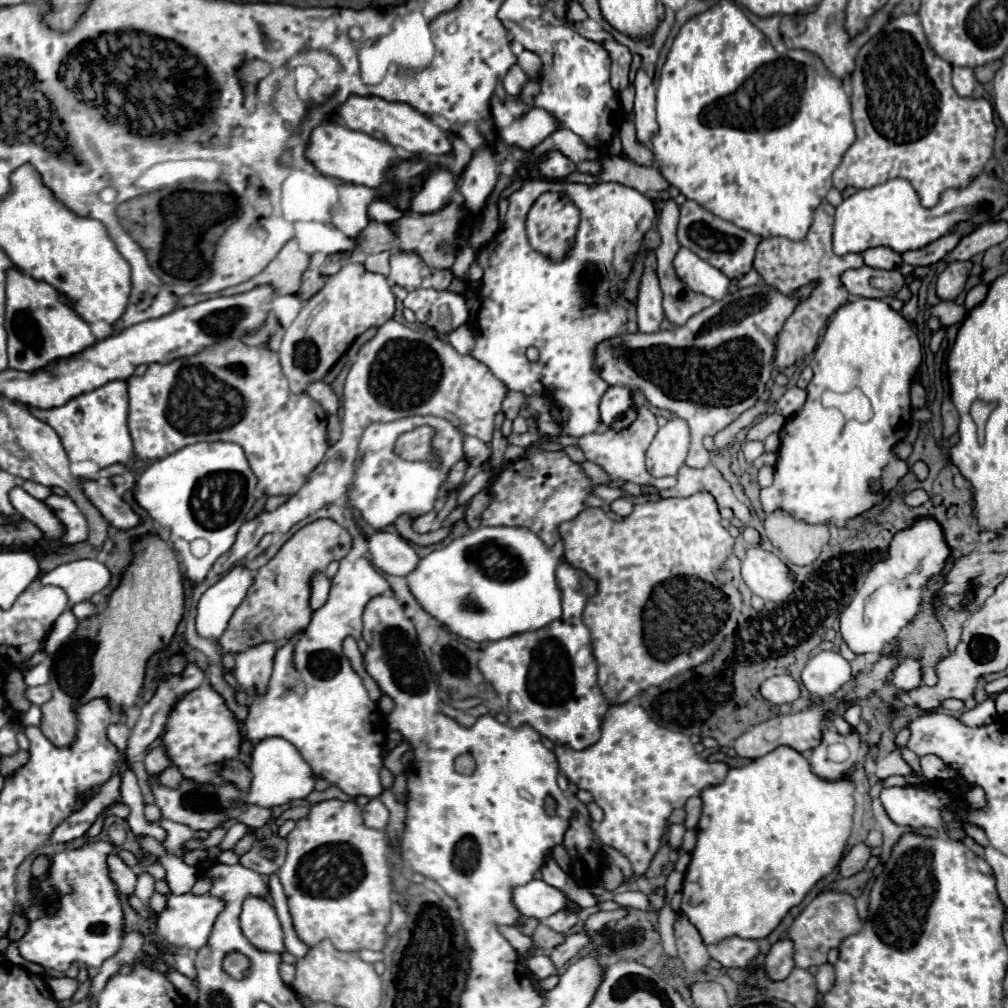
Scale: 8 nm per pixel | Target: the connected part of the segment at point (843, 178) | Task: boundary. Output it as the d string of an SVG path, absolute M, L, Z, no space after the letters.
M916 15L894 17L858 51L850 97L852 119L856 125L856 143L844 153L842 163L832 175L834 187L838 191L850 185L866 189L888 179L902 177L912 183L924 207L934 207L946 189L968 187L972 179L984 171L984 165L992 155L996 135L994 109L984 97L960 97L952 87L950 71L950 63L930 49Z

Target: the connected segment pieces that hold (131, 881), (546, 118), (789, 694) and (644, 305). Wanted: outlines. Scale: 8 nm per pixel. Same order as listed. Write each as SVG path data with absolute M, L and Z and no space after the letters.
M110 853L108 859L108 871L110 871L110 879L116 883L118 891L124 893L124 895L130 895L134 893L134 887L136 887L136 873L134 869L130 869L118 855Z
M532 107L528 113L514 119L512 125L500 129L498 137L506 147L510 147L510 149L518 147L528 153L536 145L540 145L550 133L554 133L556 127L558 127L558 123L550 111Z
M778 675L766 679L760 687L760 693L774 705L794 703L800 697L800 685L790 675Z
M648 251L644 257L644 273L640 279L636 305L638 305L638 329L642 333L658 331L664 319L664 311L662 311L662 291L656 277L654 251Z

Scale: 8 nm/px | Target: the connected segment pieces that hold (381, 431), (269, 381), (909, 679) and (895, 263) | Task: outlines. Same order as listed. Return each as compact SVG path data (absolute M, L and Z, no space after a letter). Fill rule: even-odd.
M406 417L392 423L376 423L370 425L362 439L360 439L360 465L356 469L356 481L350 491L350 505L362 511L362 517L372 529L386 529L390 527L398 515L408 513L410 517L420 517L424 513L430 513L434 509L434 503L438 499L440 485L444 483L444 477L448 475L448 469L464 457L462 451L464 437L460 431L440 417ZM420 425L432 425L434 437L432 437L432 459L430 461L404 461L394 453L394 443L398 435L412 431Z
M226 337L226 339L222 339L222 341L218 341L218 343L210 345L210 347L206 347L204 351L200 351L196 355L176 359L176 361L172 361L168 365L148 365L148 371L142 377L132 375L128 379L128 395L130 395L128 427L130 427L130 435L134 439L136 459L142 459L142 461L146 461L146 459L162 459L166 455L176 453L178 449L182 449L186 445L200 443L200 441L208 441L208 443L214 443L214 441L232 441L232 443L238 443L244 449L246 459L250 463L250 469L258 477L256 489L262 495L288 495L288 497L296 495L300 491L300 487L308 481L308 477L316 469L316 465L322 461L324 453L328 451L328 441L326 441L326 413L320 407L320 403L314 401L308 393L292 393L288 389L288 381L286 381L286 377L282 373L282 367L280 367L280 361L278 361L278 353L274 353L274 351L270 351L266 347L250 347L250 345L242 343L236 337Z
M904 659L892 673L890 683L896 685L902 691L908 689L916 689L922 683L922 675L920 675L920 661L918 659Z
M870 247L866 249L864 253L864 261L868 267L876 267L876 269L886 269L886 271L892 271L892 269L898 269L904 261L902 261L902 255L892 251L890 247Z

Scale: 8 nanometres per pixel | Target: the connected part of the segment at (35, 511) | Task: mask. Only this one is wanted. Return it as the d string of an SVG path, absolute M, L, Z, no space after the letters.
M14 487L10 491L10 501L14 505L14 509L28 521L32 521L34 525L38 525L46 537L50 539L58 539L64 529L62 523L54 517L54 513L38 499L34 499L32 495L28 495L22 487Z

